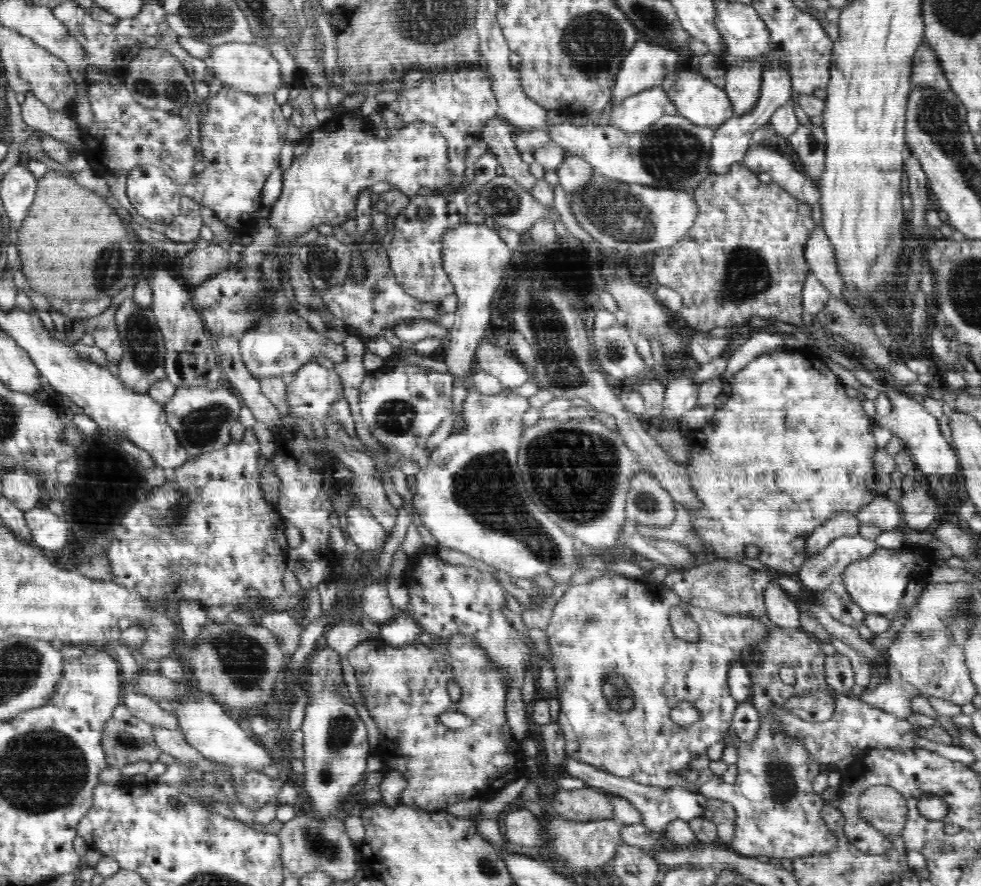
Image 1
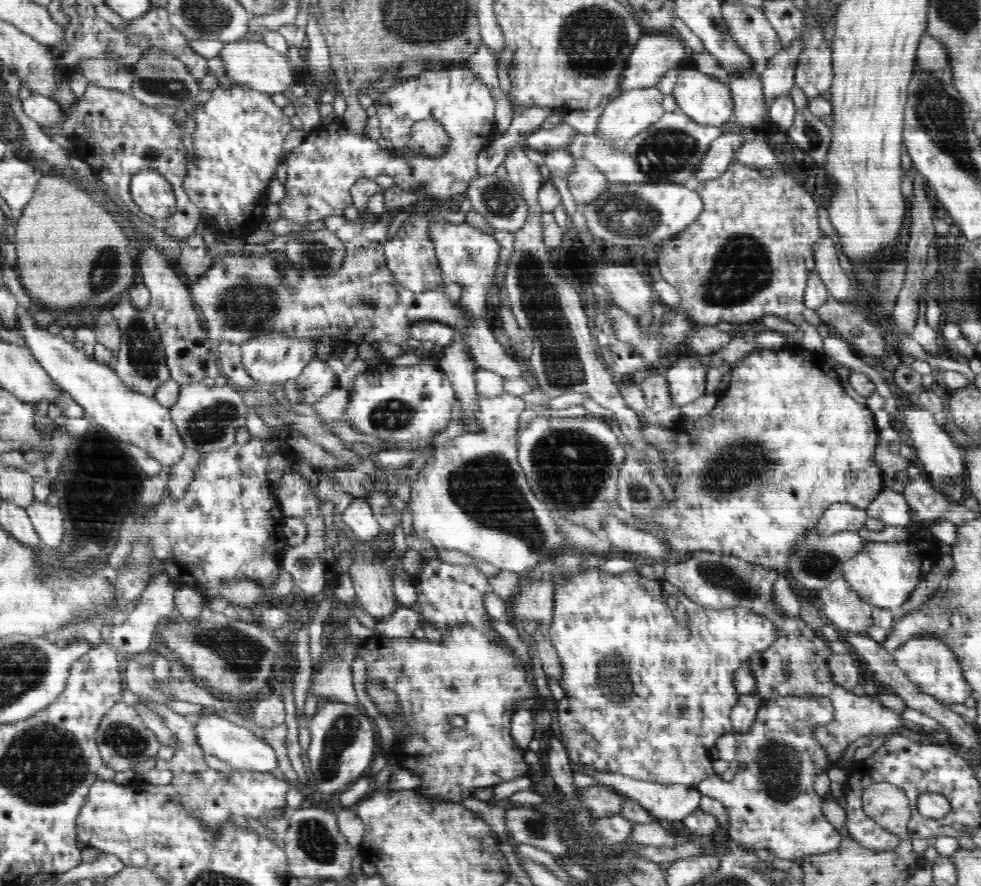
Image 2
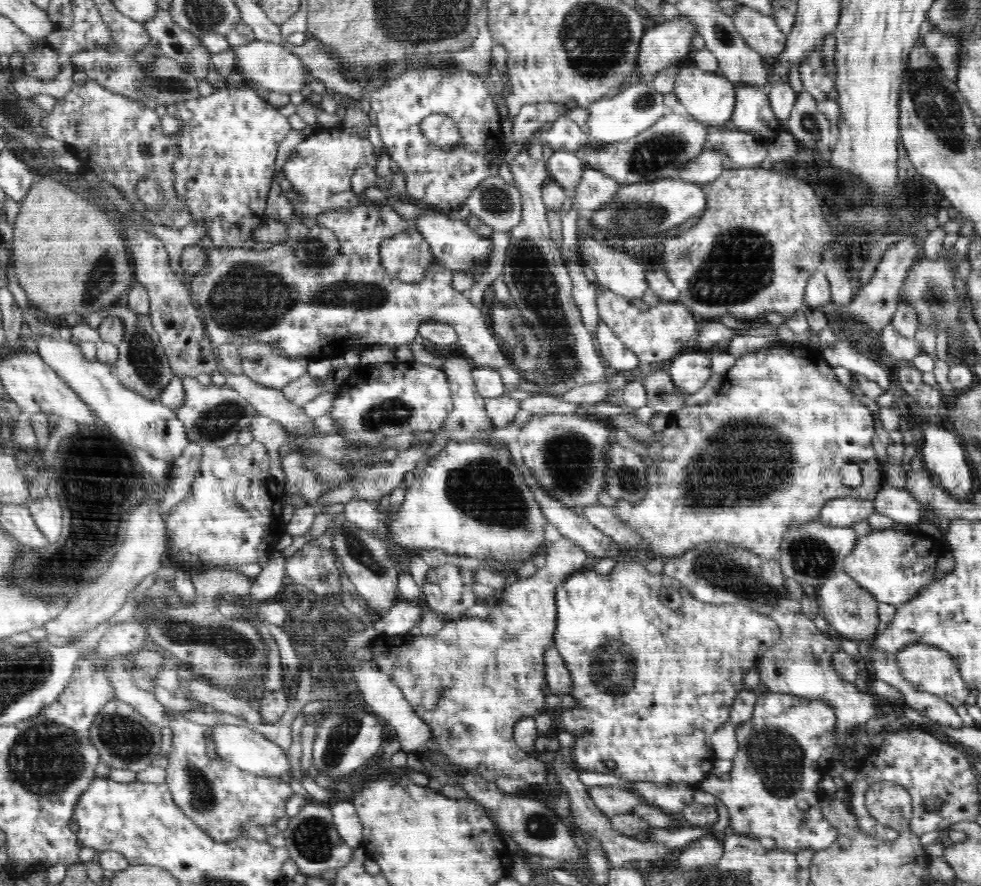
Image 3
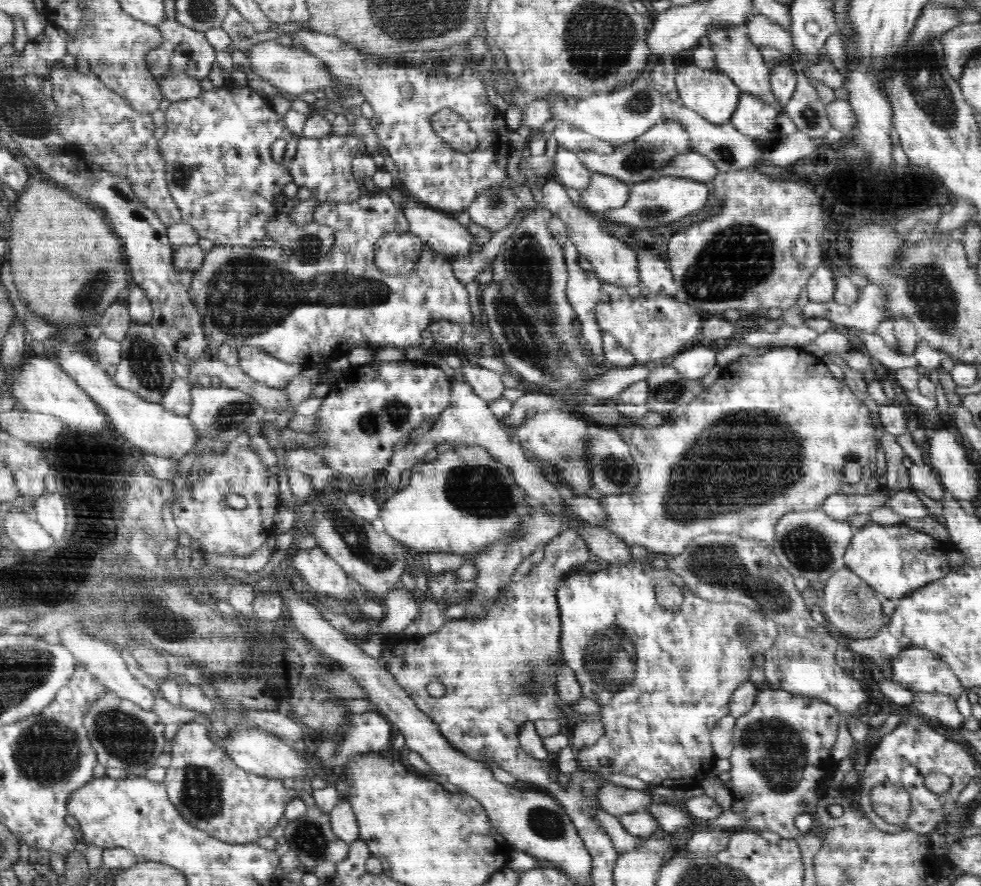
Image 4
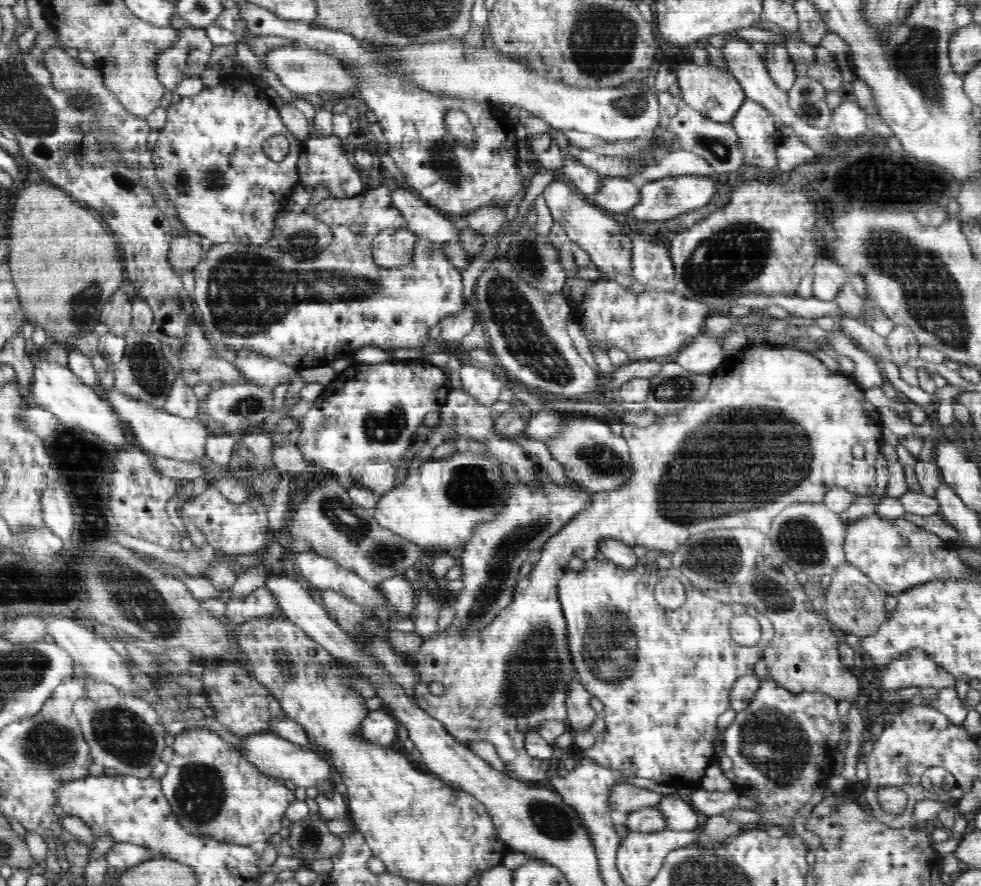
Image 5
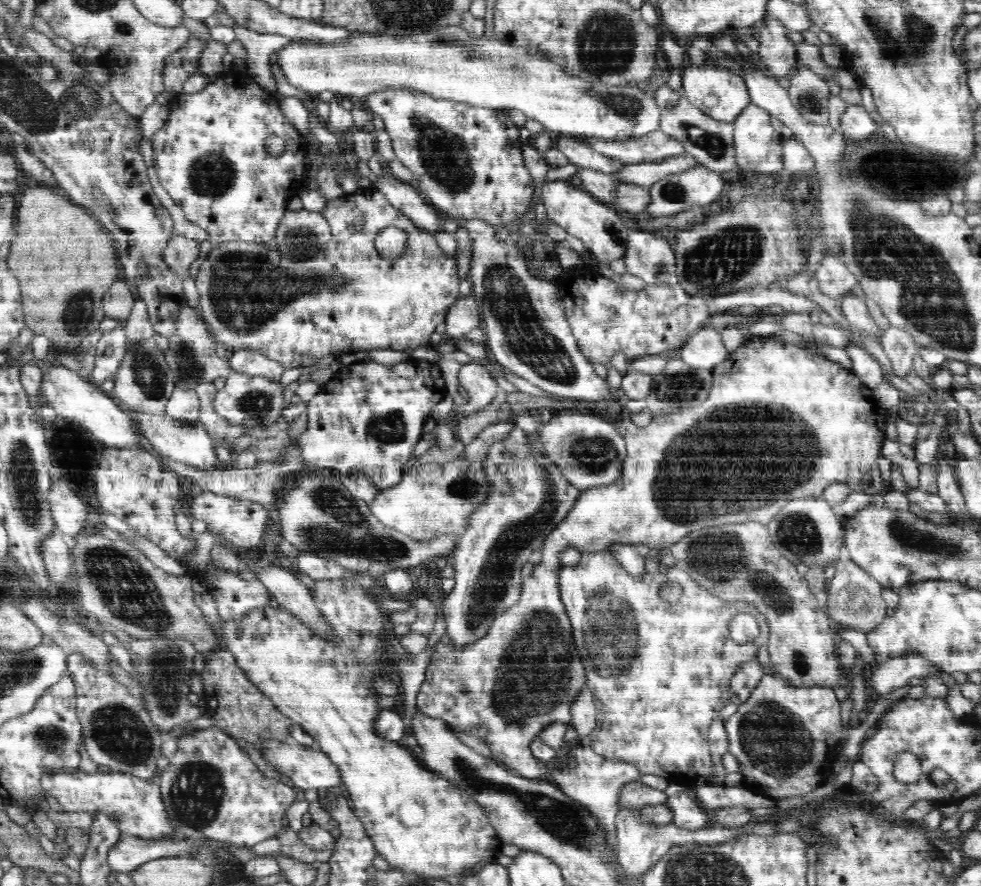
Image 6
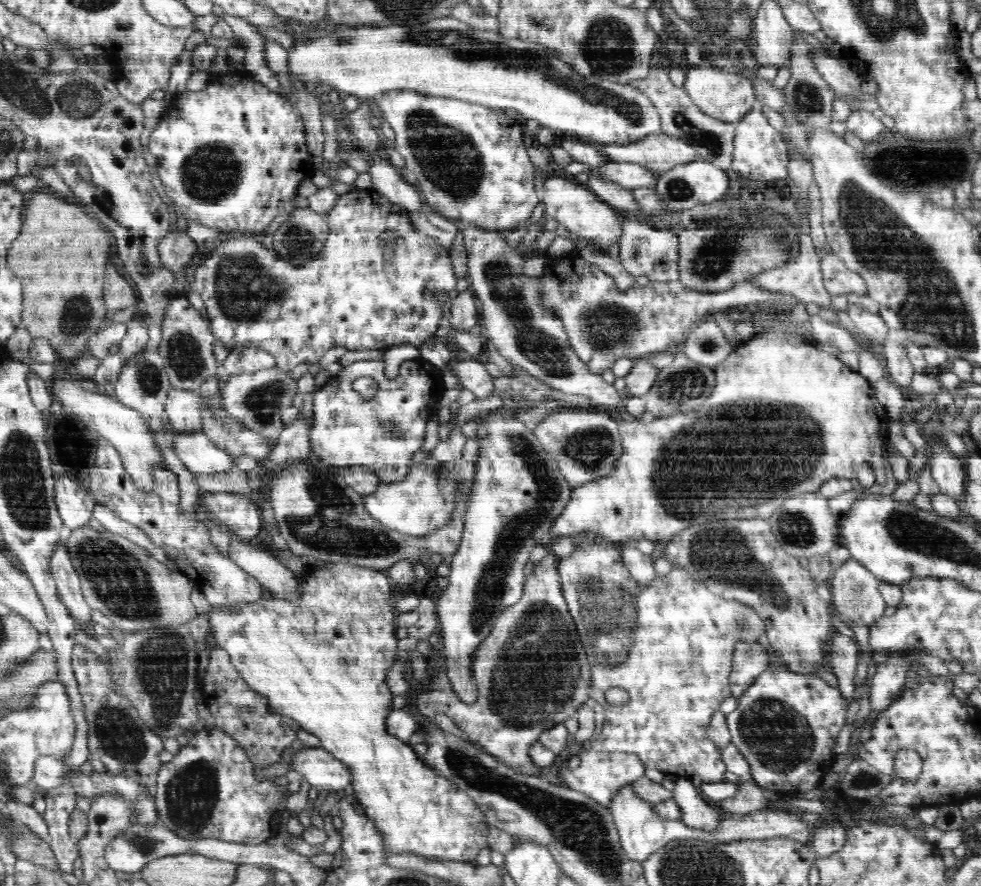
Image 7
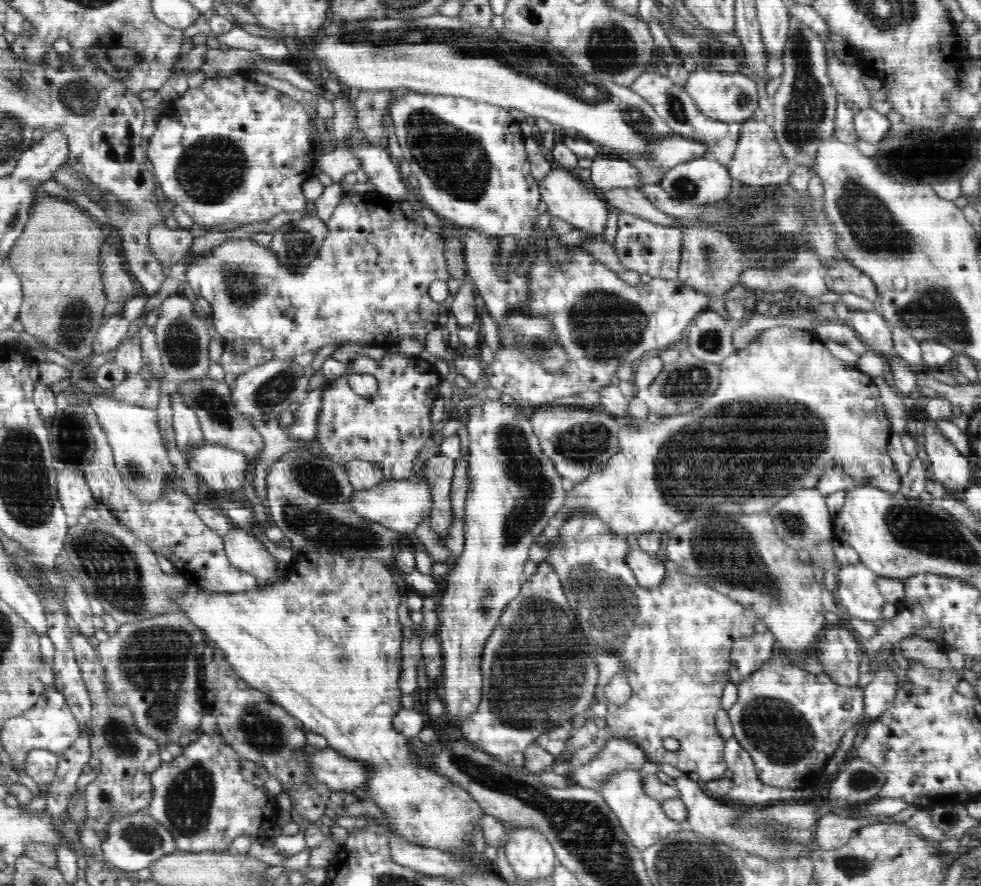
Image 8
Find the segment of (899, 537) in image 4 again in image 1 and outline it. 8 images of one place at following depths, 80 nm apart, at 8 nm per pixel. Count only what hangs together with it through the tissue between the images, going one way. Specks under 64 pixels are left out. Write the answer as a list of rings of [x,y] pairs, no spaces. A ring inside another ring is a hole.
[[[905,545],[898,550],[886,550],[878,546],[873,556],[846,566],[841,574],[851,601],[863,614],[891,614],[905,595],[909,582],[923,579],[935,566],[934,554],[926,545]]]

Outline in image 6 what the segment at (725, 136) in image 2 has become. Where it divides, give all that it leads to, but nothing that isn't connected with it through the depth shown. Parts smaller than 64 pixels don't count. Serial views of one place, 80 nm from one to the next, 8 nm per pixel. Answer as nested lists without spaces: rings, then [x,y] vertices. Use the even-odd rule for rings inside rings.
[[[684,153],[675,157],[665,158],[655,163],[626,164],[620,172],[615,173],[617,181],[637,184],[648,188],[655,182],[670,176],[684,172],[688,168],[698,166],[699,162],[691,154]]]

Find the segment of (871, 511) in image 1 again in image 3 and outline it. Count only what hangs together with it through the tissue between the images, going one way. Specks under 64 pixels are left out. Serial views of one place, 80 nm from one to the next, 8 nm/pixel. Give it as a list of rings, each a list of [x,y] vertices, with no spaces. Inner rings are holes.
[[[885,483],[873,498],[873,507],[874,512],[907,526],[919,524],[925,518],[922,506],[905,488],[898,489]]]

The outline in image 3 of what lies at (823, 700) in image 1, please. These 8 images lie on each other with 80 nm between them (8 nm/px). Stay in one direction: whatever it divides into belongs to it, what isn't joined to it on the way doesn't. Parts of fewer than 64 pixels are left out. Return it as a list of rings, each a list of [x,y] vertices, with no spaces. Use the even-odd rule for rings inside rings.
[[[760,691],[759,697],[757,698],[756,706],[754,706],[754,712],[752,718],[740,724],[736,728],[736,738],[739,745],[737,756],[733,759],[733,768],[730,773],[729,779],[724,780],[714,775],[709,775],[700,784],[698,788],[716,796],[728,810],[730,814],[730,825],[728,832],[730,834],[742,835],[744,837],[772,838],[776,843],[776,848],[782,852],[800,852],[800,850],[808,850],[812,848],[815,852],[820,850],[826,850],[830,848],[830,844],[834,844],[838,840],[838,832],[823,818],[821,812],[821,794],[818,791],[818,783],[822,780],[822,776],[829,774],[829,771],[833,768],[836,762],[833,758],[835,749],[837,748],[835,742],[835,730],[837,728],[837,716],[835,715],[834,709],[824,701],[818,699],[810,699],[809,697],[799,697],[798,695],[782,694],[778,692],[765,692]]]

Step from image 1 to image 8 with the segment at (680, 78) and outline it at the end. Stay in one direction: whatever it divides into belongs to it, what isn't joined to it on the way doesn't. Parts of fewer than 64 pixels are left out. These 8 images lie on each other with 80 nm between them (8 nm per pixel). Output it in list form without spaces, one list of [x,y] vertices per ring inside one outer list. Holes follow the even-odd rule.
[[[697,68],[695,72],[690,73],[688,82],[683,88],[694,99],[702,113],[722,122],[743,123],[754,116],[753,114],[758,108],[758,88],[755,82],[744,76],[744,74]]]

